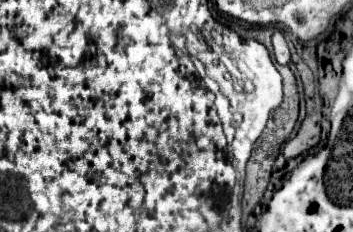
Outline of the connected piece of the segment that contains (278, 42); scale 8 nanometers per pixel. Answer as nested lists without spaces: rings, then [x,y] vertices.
[[[280,31],[274,33],[274,37],[272,37],[272,47],[274,47],[274,57],[276,57],[276,61],[278,61],[280,65],[288,65],[288,61],[290,61],[290,49],[288,49],[288,43],[286,43],[286,39],[284,39],[284,35],[282,35]]]

